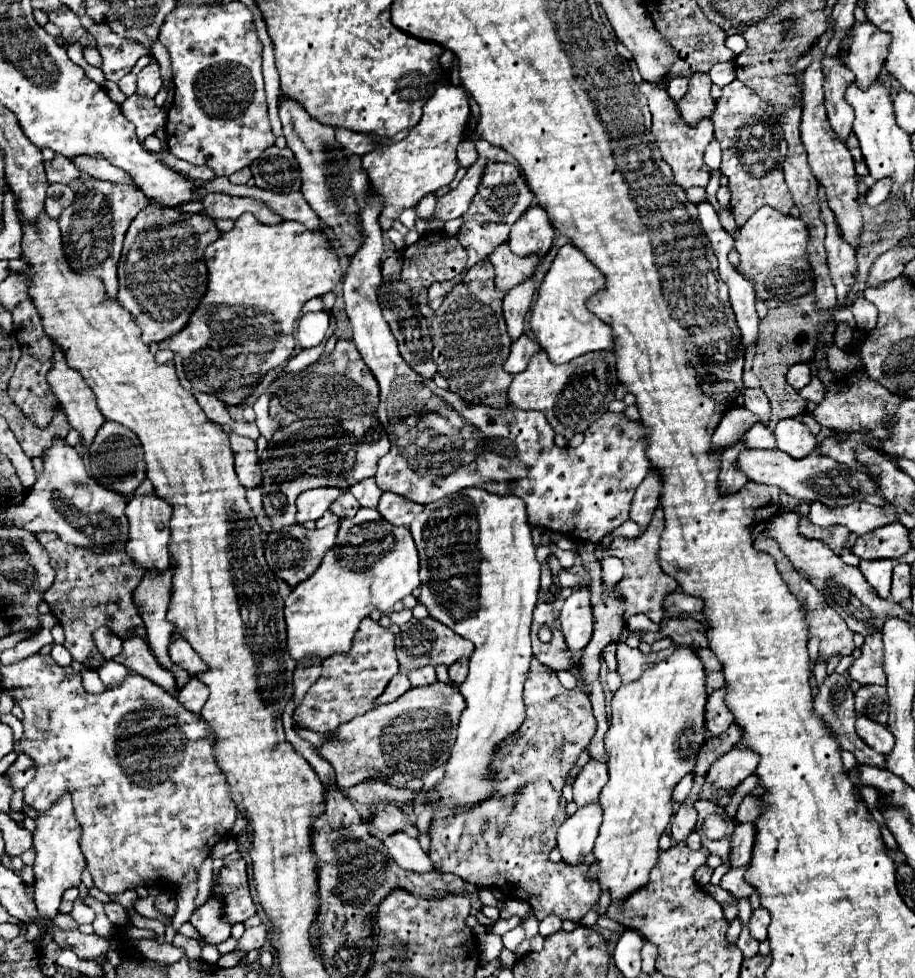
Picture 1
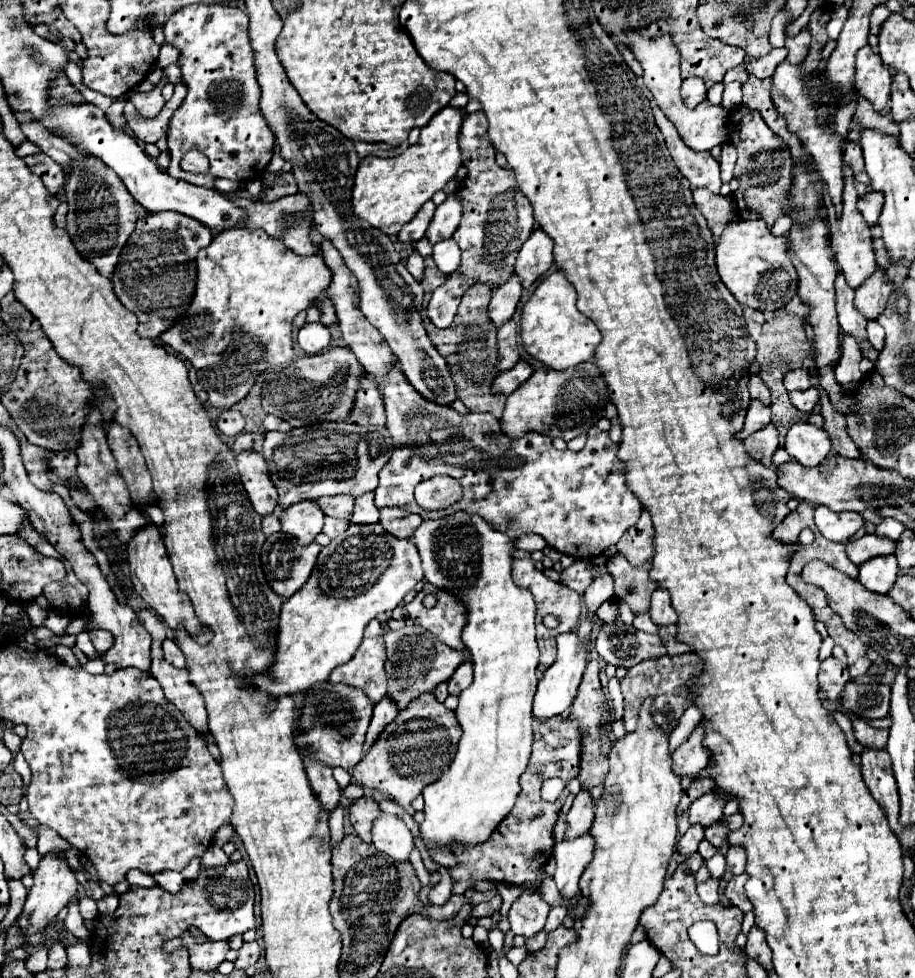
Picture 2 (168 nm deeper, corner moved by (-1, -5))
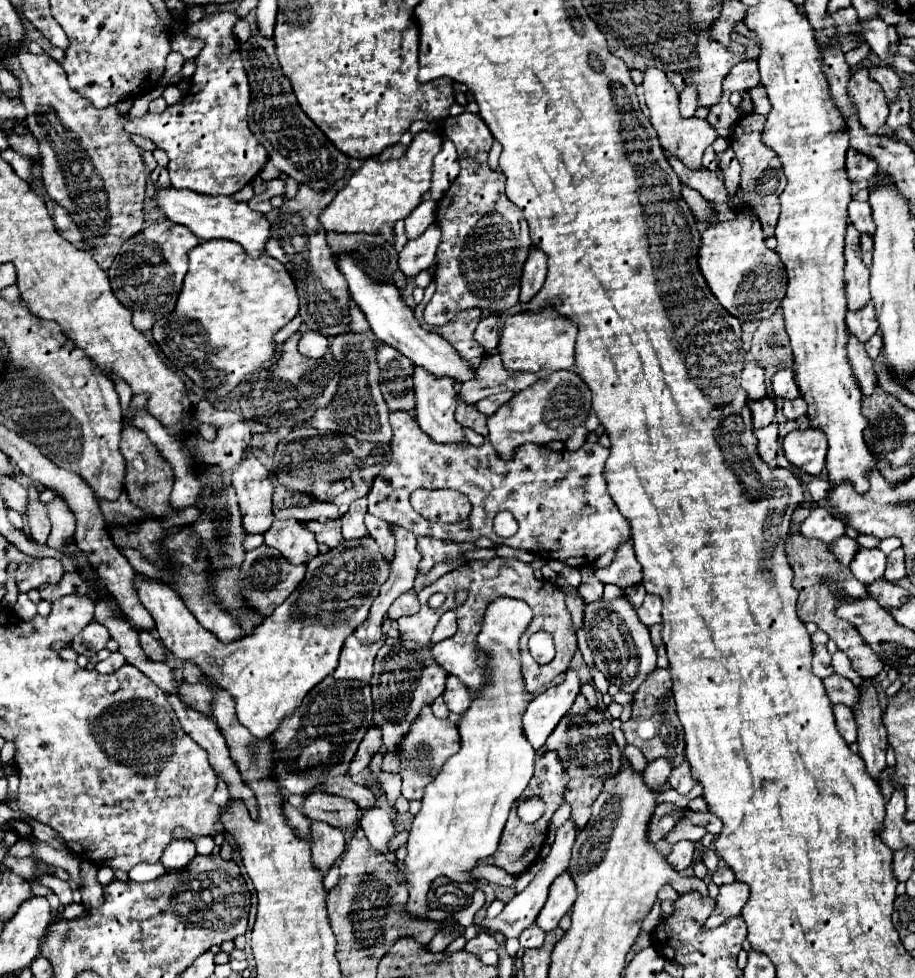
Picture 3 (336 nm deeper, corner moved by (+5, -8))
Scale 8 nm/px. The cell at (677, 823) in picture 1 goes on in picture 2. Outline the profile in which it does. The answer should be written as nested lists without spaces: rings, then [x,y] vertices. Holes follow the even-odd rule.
[[[692,825],[678,841],[678,853],[680,855],[692,855],[698,851],[700,841],[704,839],[704,827],[702,825]]]

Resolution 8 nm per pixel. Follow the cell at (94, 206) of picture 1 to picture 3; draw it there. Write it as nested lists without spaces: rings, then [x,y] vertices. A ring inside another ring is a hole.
[[[24,46],[20,50],[20,58],[12,58],[12,68],[16,70],[20,78],[22,88],[22,102],[26,106],[26,126],[30,134],[36,136],[40,154],[42,154],[42,180],[46,186],[48,196],[58,202],[62,208],[66,208],[74,220],[74,224],[82,224],[82,236],[84,244],[88,246],[88,252],[92,258],[108,270],[114,256],[120,252],[120,246],[124,240],[128,240],[132,234],[140,232],[144,228],[144,186],[146,186],[146,172],[144,162],[140,156],[140,148],[130,140],[128,132],[124,130],[128,120],[142,118],[148,114],[148,102],[156,98],[156,92],[142,94],[134,98],[134,104],[128,114],[120,114],[118,106],[108,108],[94,108],[92,102],[82,98],[76,90],[68,86],[64,68],[50,56],[50,54],[30,54]]]

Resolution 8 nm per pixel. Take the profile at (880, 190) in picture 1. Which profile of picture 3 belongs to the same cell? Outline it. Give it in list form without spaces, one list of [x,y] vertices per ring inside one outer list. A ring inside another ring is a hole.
[[[852,200],[848,206],[848,212],[850,212],[850,222],[858,228],[858,232],[874,234],[874,222],[872,222],[872,212],[868,202]]]

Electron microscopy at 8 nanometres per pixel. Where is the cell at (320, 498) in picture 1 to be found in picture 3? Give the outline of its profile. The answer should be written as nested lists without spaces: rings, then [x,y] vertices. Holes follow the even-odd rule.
[[[276,520],[264,534],[264,542],[274,546],[294,564],[306,564],[318,554],[318,544],[314,534],[300,520]]]

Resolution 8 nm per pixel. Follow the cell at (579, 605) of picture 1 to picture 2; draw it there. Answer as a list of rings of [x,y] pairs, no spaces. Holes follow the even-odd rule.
[[[562,633],[556,637],[556,643],[558,643],[558,659],[544,673],[544,677],[538,683],[538,693],[534,695],[534,717],[538,721],[564,715],[570,709],[574,697],[578,695],[578,685],[586,669],[586,645],[576,637],[576,633]]]

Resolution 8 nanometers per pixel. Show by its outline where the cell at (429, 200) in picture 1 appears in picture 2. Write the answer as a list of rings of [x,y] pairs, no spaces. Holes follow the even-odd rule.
[[[426,201],[426,203],[422,205],[422,209],[416,213],[416,217],[400,229],[398,239],[400,239],[402,243],[416,243],[416,241],[420,241],[420,239],[424,237],[426,229],[428,229],[428,223],[432,221],[434,209],[436,209],[434,201]]]

